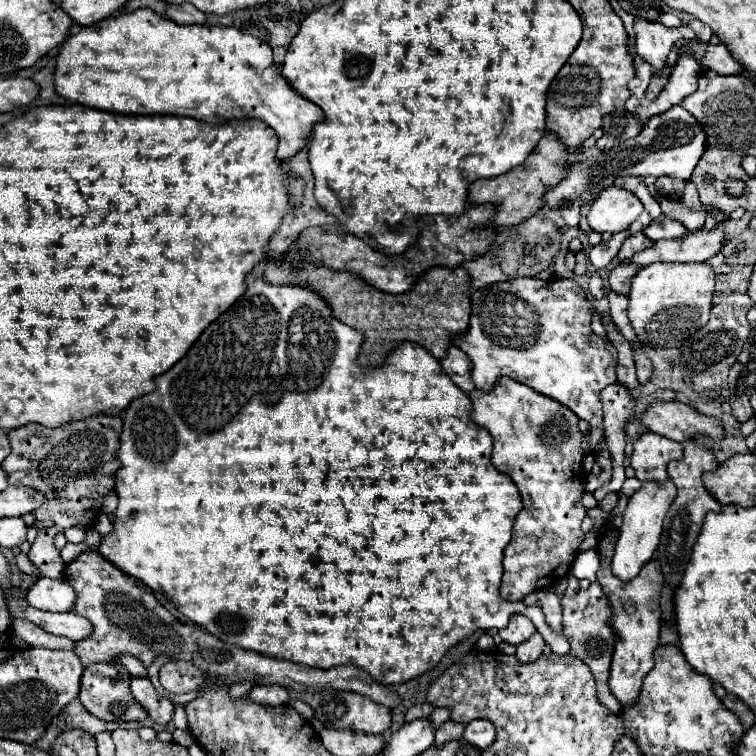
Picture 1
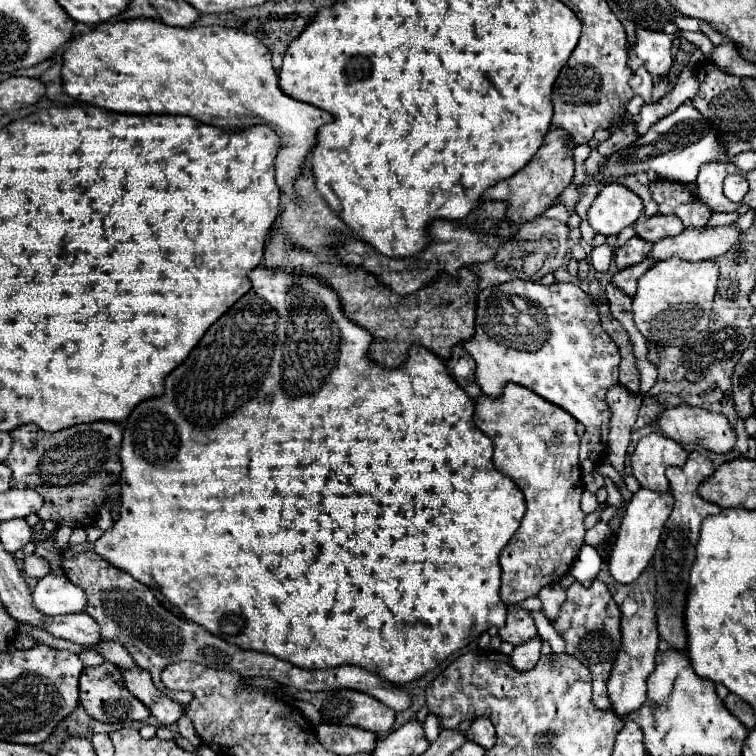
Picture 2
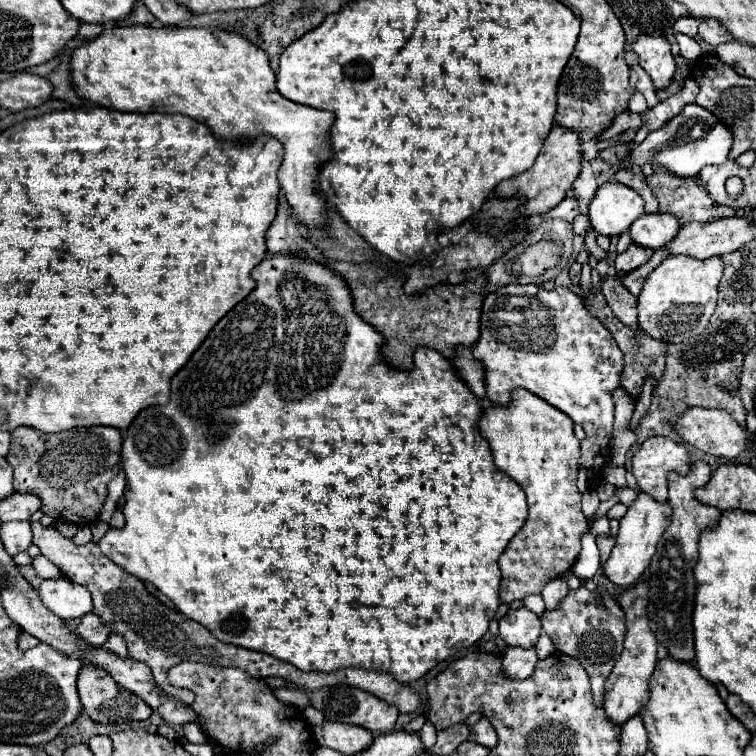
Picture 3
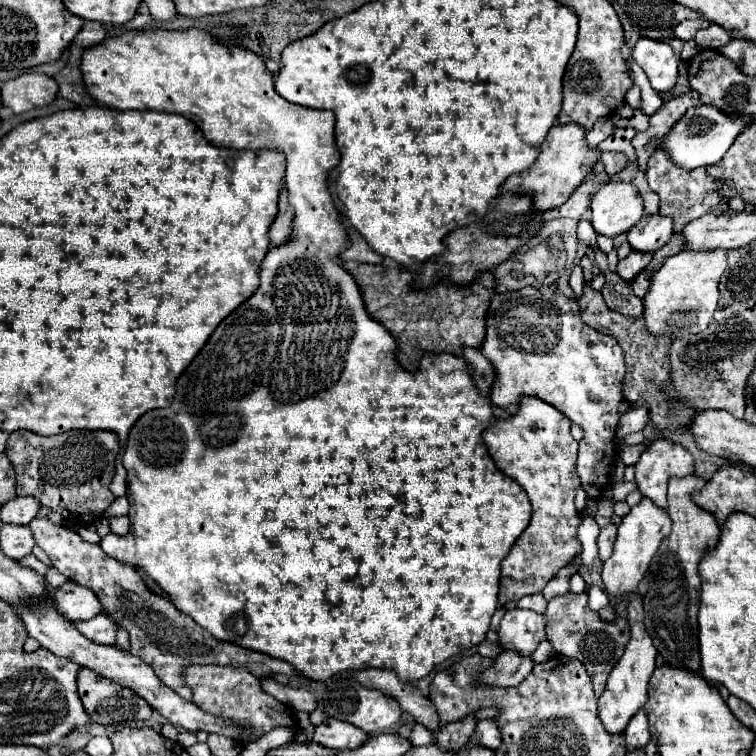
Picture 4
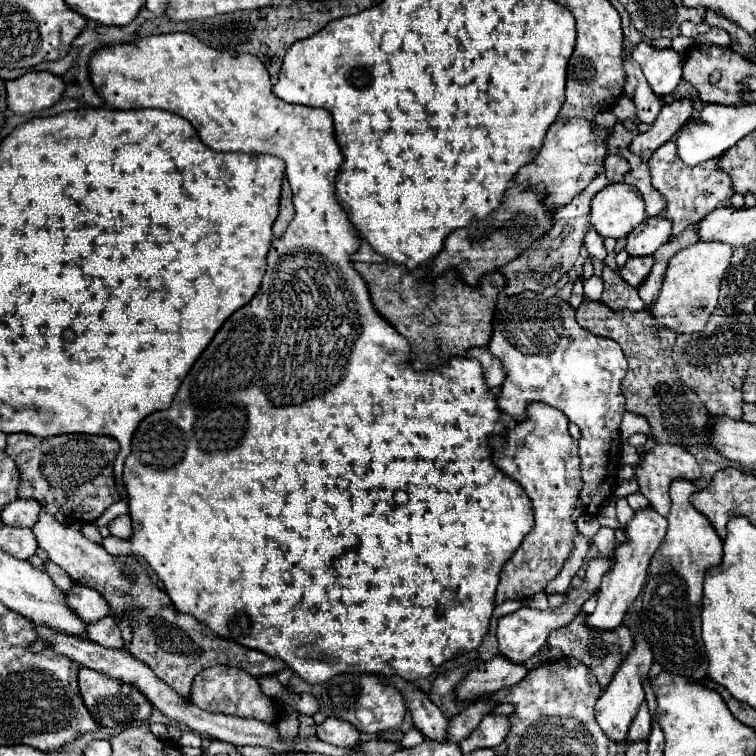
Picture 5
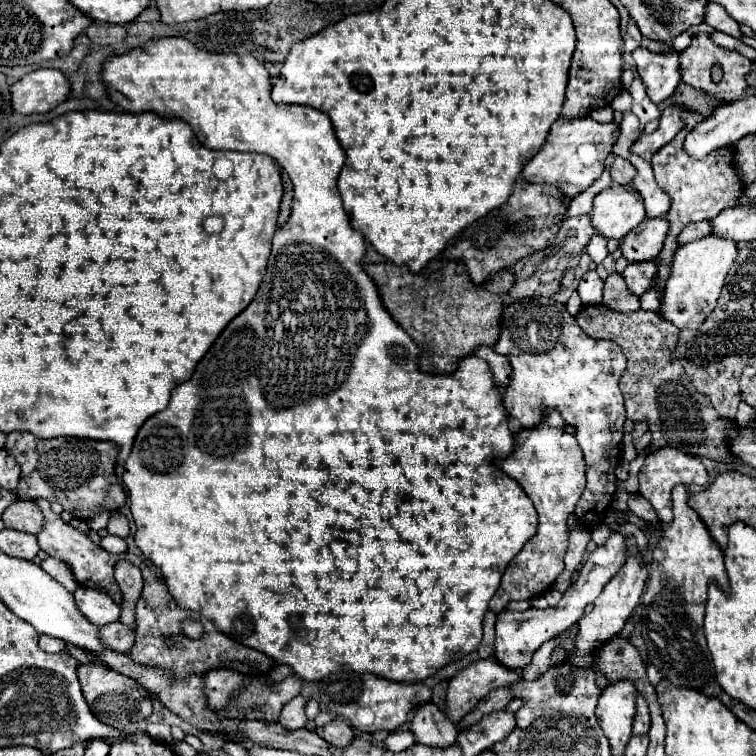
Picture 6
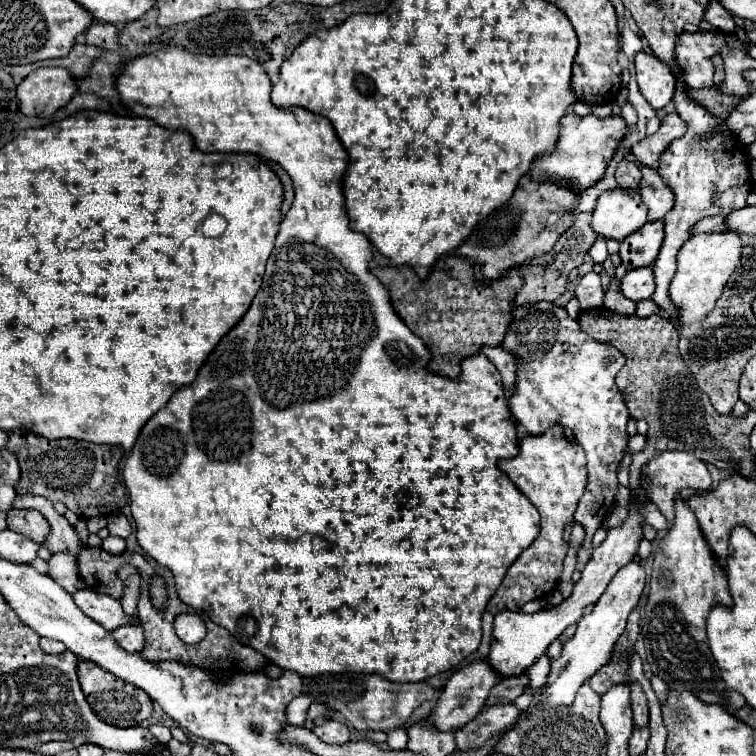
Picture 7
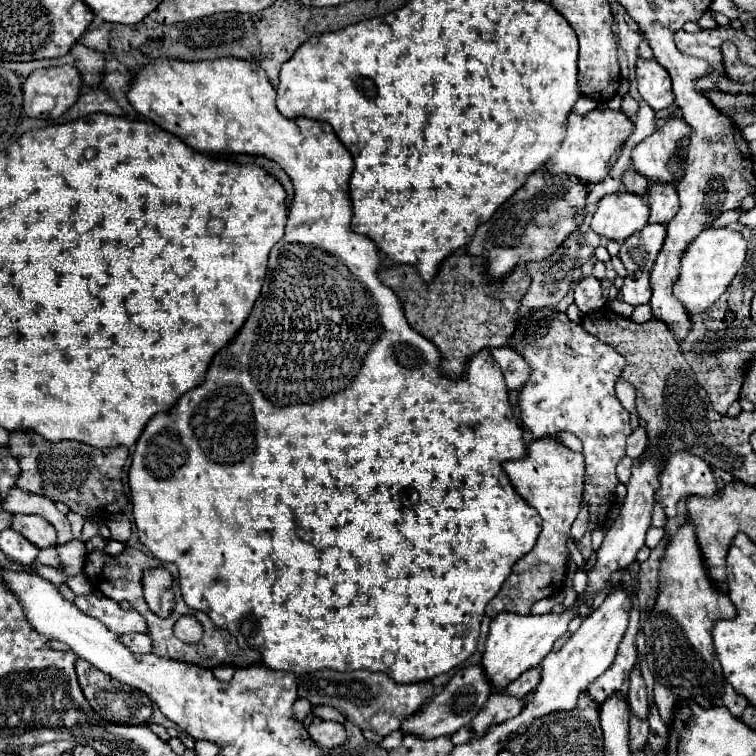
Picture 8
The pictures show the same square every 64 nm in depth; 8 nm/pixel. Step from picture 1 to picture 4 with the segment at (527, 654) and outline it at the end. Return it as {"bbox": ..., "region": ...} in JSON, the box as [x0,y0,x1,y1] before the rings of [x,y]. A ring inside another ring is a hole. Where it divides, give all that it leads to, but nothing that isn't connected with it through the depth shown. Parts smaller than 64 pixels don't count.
{"bbox":[480,650,534,686],"region":[[[504,650],[496,658],[496,666],[486,672],[480,682],[496,684],[496,686],[516,686],[520,684],[534,668],[532,656],[522,656],[514,650]]]}

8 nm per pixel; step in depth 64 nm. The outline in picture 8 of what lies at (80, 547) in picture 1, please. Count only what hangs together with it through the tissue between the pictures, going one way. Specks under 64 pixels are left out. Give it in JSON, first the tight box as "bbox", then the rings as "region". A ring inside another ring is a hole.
{"bbox":[128,58,542,682],"region":[[[156,58],[132,74],[128,102],[138,114],[180,136],[198,152],[258,154],[274,160],[290,176],[296,194],[288,212],[284,236],[270,252],[262,294],[248,320],[212,358],[204,382],[182,394],[172,410],[156,414],[136,442],[128,484],[140,542],[154,558],[176,564],[182,598],[190,608],[206,612],[214,624],[232,632],[244,648],[258,650],[264,664],[272,670],[290,670],[294,674],[310,674],[316,670],[372,670],[384,672],[396,682],[422,682],[452,670],[476,650],[486,604],[498,594],[514,562],[534,548],[542,528],[540,514],[514,490],[502,470],[502,462],[526,456],[526,444],[522,440],[522,428],[516,424],[508,402],[508,388],[500,376],[500,366],[492,360],[488,350],[480,350],[469,360],[468,380],[452,381],[440,376],[436,368],[436,346],[408,326],[400,300],[396,300],[396,294],[378,280],[376,272],[380,268],[380,258],[376,244],[350,230],[350,152],[326,122],[304,116],[282,116],[274,104],[276,90],[258,64],[240,58],[194,62]]]}

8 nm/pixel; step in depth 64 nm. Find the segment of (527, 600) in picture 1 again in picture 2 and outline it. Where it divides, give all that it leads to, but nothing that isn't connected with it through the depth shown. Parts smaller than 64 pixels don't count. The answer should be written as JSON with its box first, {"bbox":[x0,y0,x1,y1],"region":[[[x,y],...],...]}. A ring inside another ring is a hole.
{"bbox":[538,584,566,620],"region":[[[554,584],[554,586],[546,586],[538,592],[538,598],[542,600],[542,612],[546,614],[546,618],[554,620],[560,612],[560,606],[562,602],[566,600],[566,592],[560,588],[560,584]]]}

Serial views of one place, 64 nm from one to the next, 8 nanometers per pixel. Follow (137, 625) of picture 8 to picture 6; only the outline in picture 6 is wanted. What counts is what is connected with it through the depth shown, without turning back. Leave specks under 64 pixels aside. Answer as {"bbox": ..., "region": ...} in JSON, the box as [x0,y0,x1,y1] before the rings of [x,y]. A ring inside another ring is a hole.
{"bbox":[74,586,120,626],"region":[[[78,586],[74,592],[74,602],[78,610],[96,626],[110,624],[120,618],[120,608],[114,604],[114,600],[96,588]]]}

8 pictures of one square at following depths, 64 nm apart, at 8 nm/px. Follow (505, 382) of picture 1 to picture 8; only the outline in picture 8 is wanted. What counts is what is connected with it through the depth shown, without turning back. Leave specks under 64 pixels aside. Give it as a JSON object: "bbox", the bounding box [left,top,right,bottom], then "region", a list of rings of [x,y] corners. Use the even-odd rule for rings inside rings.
{"bbox":[486,436,584,618],"region":[[[552,436],[534,440],[528,446],[528,452],[524,458],[508,460],[502,464],[502,468],[508,474],[516,492],[528,504],[532,504],[542,516],[542,532],[536,540],[536,546],[514,564],[512,574],[506,578],[500,592],[488,602],[486,614],[490,618],[494,618],[500,612],[528,614],[534,602],[562,590],[566,560],[568,560],[566,538],[570,536],[570,526],[580,512],[582,488],[584,488],[584,456],[578,452],[572,452],[570,448],[566,448],[560,440]]]}

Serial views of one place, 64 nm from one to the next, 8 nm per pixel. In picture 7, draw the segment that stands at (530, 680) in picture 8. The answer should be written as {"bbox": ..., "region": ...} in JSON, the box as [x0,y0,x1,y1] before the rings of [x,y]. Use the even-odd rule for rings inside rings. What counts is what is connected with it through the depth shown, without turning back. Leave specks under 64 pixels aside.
{"bbox":[484,674,528,708],"region":[[[524,674],[520,676],[512,676],[512,678],[504,678],[486,698],[484,708],[496,706],[496,704],[510,704],[516,696],[520,696],[524,692],[524,688],[528,686],[528,678]]]}

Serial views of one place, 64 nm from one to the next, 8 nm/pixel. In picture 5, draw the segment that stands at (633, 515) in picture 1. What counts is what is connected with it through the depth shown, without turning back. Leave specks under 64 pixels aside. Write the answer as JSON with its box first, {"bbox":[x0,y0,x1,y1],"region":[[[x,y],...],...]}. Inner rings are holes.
{"bbox":[586,506,668,630],"region":[[[646,506],[646,508],[640,508],[640,510],[634,512],[632,520],[626,524],[626,530],[624,530],[626,540],[616,546],[612,566],[610,566],[610,570],[602,578],[600,600],[598,600],[596,610],[586,620],[588,626],[602,628],[602,630],[612,630],[612,628],[616,628],[616,626],[622,624],[624,612],[636,600],[636,596],[640,594],[640,590],[642,590],[642,586],[646,582],[650,558],[654,556],[654,552],[662,544],[666,532],[668,532],[668,520],[664,516],[660,516],[654,508]]]}

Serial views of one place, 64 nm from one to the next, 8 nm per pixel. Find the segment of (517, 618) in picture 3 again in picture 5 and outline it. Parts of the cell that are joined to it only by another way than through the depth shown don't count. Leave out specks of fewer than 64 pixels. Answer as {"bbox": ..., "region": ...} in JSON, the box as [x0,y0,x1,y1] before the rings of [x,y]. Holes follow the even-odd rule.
{"bbox":[496,556,612,662],"region":[[[596,556],[590,560],[588,564],[588,570],[586,570],[586,578],[584,578],[584,584],[582,588],[574,590],[574,588],[568,588],[566,596],[568,596],[568,602],[560,608],[560,610],[532,610],[532,608],[520,608],[512,614],[506,614],[498,620],[498,630],[496,630],[496,638],[498,638],[498,648],[500,648],[500,654],[514,660],[514,662],[526,662],[530,656],[534,656],[544,644],[546,644],[546,638],[548,634],[554,630],[554,628],[560,628],[564,626],[566,622],[570,622],[574,618],[574,614],[582,608],[582,604],[590,598],[592,592],[596,592],[600,588],[600,578],[604,576],[604,572],[608,572],[608,560],[612,556],[604,558],[604,556]]]}

